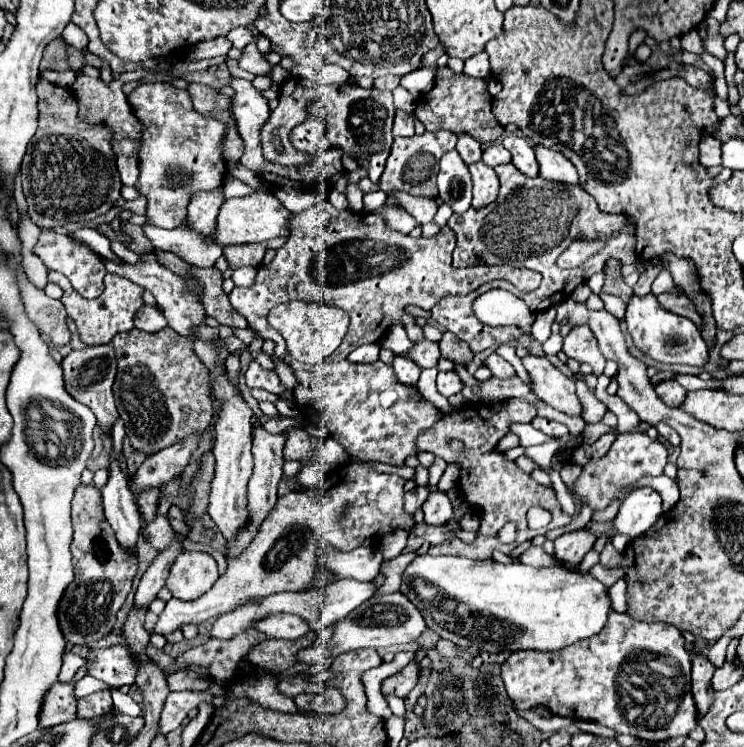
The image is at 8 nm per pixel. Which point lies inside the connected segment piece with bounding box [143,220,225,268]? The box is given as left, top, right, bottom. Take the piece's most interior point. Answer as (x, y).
(194, 248)

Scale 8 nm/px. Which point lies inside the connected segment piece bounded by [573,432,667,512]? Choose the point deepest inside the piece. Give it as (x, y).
(632, 456)

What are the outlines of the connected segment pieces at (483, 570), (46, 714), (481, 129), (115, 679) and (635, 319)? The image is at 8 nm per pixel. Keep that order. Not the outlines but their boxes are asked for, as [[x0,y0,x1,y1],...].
[[399,556,611,652],[39,682,77,728],[415,68,503,144],[87,646,139,688],[625,292,707,366]]

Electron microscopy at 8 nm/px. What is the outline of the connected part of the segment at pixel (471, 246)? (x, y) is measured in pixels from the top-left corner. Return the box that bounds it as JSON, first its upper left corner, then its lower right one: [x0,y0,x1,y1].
[447,162,637,312]

